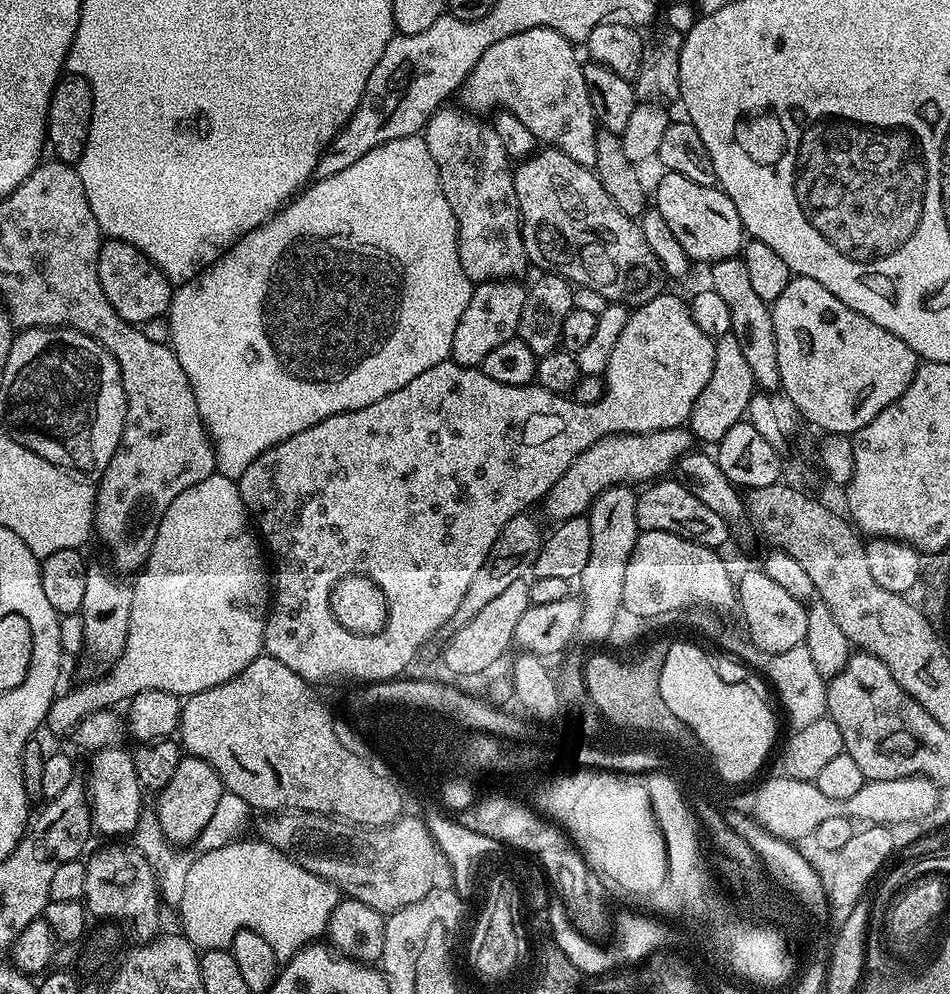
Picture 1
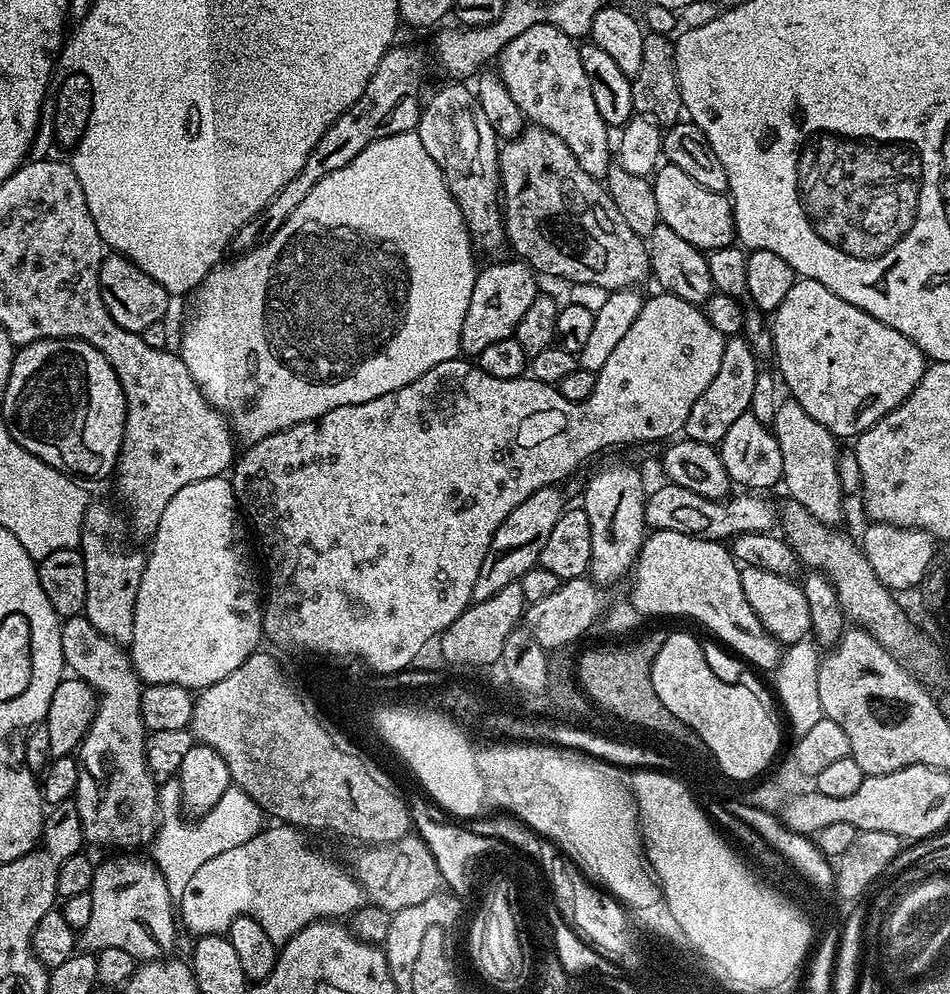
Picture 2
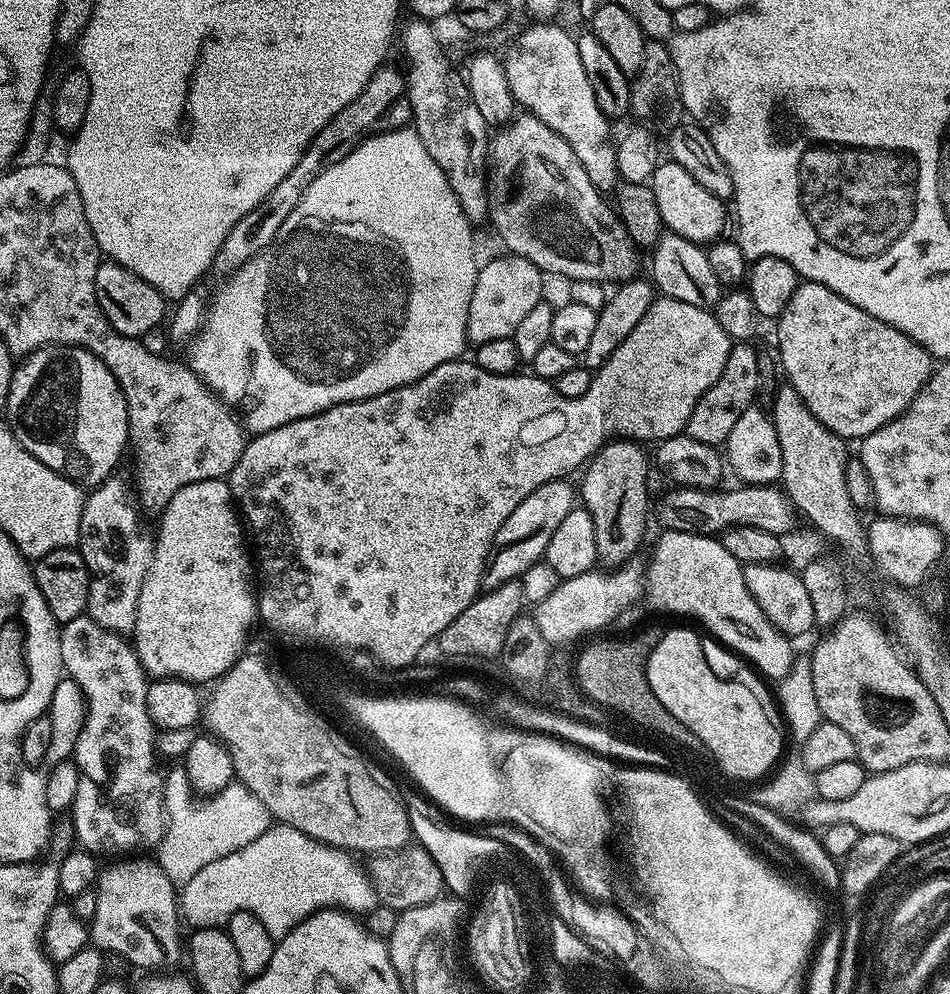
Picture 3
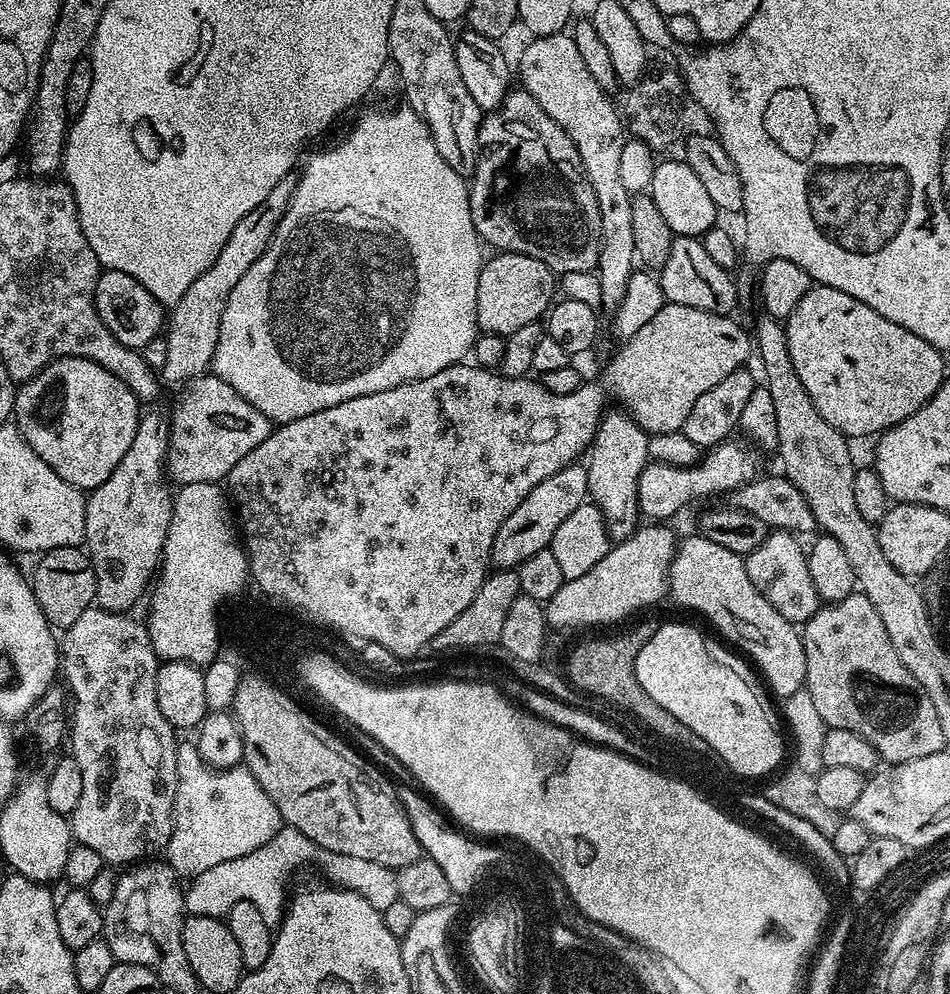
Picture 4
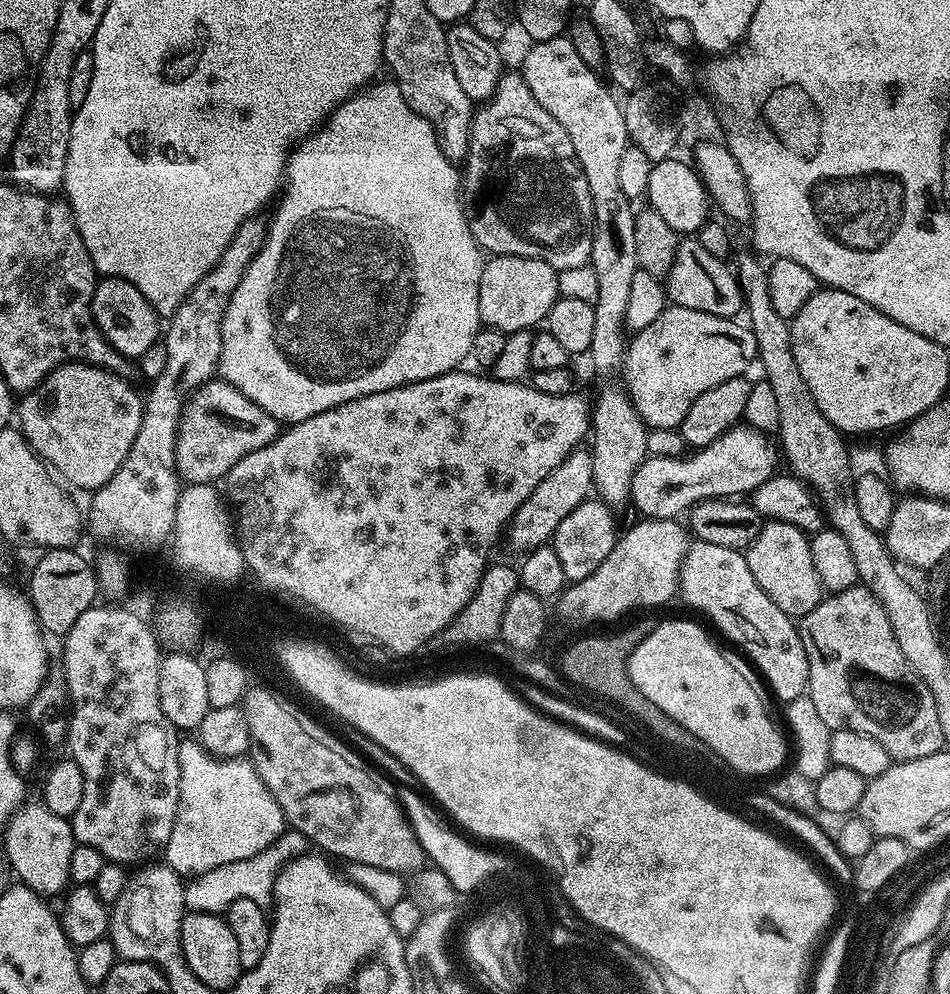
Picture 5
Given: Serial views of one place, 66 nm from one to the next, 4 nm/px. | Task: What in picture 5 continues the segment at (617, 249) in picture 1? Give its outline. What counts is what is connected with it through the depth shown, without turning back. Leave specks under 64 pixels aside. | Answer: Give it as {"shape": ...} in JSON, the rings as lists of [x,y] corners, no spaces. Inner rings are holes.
{"shape":[[[505,71],[496,92],[475,109],[468,154],[462,164],[464,216],[476,244],[492,256],[529,256],[561,270],[582,267],[592,259],[592,199],[586,174],[574,154],[570,134],[538,106],[519,71]]]}

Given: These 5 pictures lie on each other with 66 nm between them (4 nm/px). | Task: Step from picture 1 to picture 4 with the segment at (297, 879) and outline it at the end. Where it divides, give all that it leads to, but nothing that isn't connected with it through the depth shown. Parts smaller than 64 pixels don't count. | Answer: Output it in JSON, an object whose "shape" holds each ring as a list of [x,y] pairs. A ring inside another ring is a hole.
{"shape":[[[284,826],[266,842],[242,858],[230,858],[230,862],[218,862],[202,874],[191,877],[189,888],[184,892],[184,911],[188,916],[227,917],[234,902],[251,902],[257,908],[266,926],[275,929],[284,918],[286,896],[284,887],[288,884],[288,875],[303,864],[316,863],[329,885],[345,888],[370,902],[374,910],[384,913],[392,903],[400,899],[396,885],[396,872],[378,862],[369,862],[366,858],[354,858],[350,854],[334,854],[330,850],[318,847],[306,834]]]}

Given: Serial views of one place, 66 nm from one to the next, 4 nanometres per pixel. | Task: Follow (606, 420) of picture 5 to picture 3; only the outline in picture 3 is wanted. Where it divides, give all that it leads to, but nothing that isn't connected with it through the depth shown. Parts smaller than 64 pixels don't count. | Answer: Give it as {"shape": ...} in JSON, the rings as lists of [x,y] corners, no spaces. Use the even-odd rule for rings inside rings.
{"shape":[[[613,438],[588,461],[586,467],[583,469],[584,481],[578,484],[578,496],[582,501],[582,506],[590,514],[590,518],[594,518],[594,538],[598,538],[598,557],[601,561],[604,560],[605,565],[608,566],[618,566],[623,562],[630,560],[635,554],[636,550],[640,546],[640,539],[644,536],[644,531],[648,528],[648,464],[650,468],[650,456],[643,452],[641,445],[635,440],[630,440],[627,438]]]}

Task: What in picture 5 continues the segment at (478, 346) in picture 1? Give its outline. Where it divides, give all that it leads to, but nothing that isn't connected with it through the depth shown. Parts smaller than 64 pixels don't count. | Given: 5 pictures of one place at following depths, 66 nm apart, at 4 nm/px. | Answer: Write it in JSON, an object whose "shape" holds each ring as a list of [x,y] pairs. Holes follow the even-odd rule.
{"shape":[[[492,256],[482,270],[478,286],[481,321],[502,333],[532,330],[543,325],[550,306],[560,296],[557,269],[529,256]]]}

